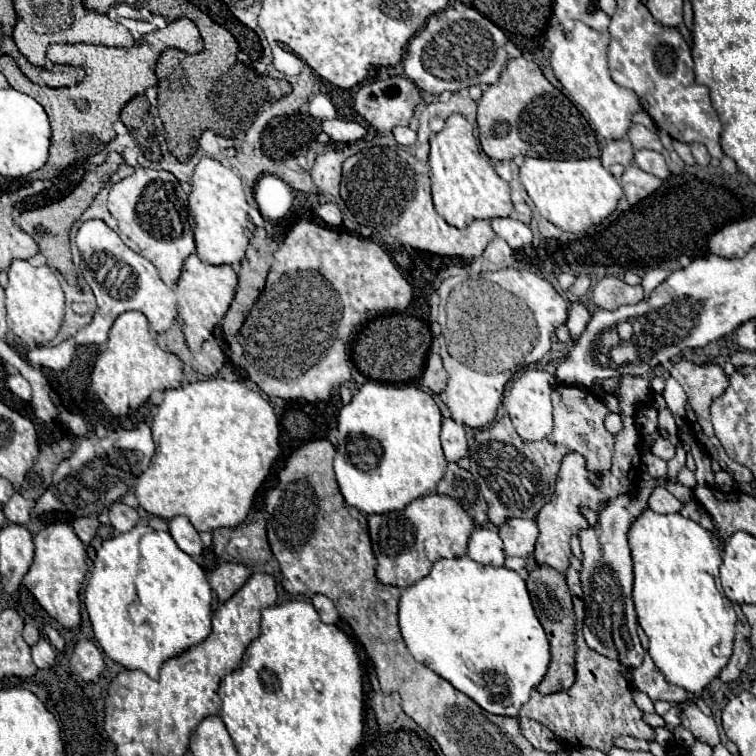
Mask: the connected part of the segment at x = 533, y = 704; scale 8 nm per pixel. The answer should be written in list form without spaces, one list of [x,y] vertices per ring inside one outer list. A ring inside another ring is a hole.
[[[569,567],[565,571],[567,585],[573,595],[573,605],[575,605],[575,647],[577,647],[577,657],[575,657],[575,683],[567,691],[559,691],[553,695],[541,695],[537,689],[531,691],[531,699],[521,707],[519,717],[529,717],[533,721],[539,721],[541,725],[549,727],[557,739],[567,743],[569,747],[591,747],[607,753],[613,747],[613,739],[617,735],[631,735],[637,739],[653,741],[653,729],[643,723],[641,711],[637,709],[629,683],[623,679],[623,665],[619,661],[611,661],[595,651],[591,651],[583,639],[583,593],[579,585],[579,573]]]

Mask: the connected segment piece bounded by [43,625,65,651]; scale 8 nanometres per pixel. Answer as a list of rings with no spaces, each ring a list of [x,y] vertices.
[[[45,625],[45,627],[43,627],[43,633],[45,633],[45,637],[49,639],[49,643],[51,643],[55,649],[59,649],[59,651],[61,651],[61,649],[65,647],[63,637],[61,637],[61,635],[51,627],[51,625]]]

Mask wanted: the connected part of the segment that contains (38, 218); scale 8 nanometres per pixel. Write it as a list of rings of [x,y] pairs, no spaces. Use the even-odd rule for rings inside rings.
[[[109,153],[107,159],[101,165],[97,165],[93,171],[89,171],[83,177],[83,181],[79,183],[79,187],[75,191],[71,191],[67,197],[63,197],[61,201],[51,203],[47,207],[31,209],[31,211],[24,211],[19,215],[19,227],[37,241],[41,253],[47,259],[47,265],[51,269],[57,269],[67,279],[67,283],[71,283],[71,285],[77,283],[77,273],[75,273],[75,267],[73,267],[73,261],[71,261],[71,251],[69,251],[69,229],[83,215],[83,211],[91,205],[91,201],[95,199],[99,189],[105,187],[105,183],[109,181],[109,177],[117,171],[117,167],[121,163],[123,163],[123,157],[119,153]]]

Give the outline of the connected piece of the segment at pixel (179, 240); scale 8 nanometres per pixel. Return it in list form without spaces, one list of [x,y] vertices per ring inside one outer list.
[[[135,169],[131,177],[121,179],[109,191],[109,211],[119,221],[119,237],[135,253],[149,259],[165,285],[173,287],[181,275],[183,261],[195,253],[193,231],[187,219],[187,195],[175,175],[167,171]]]

